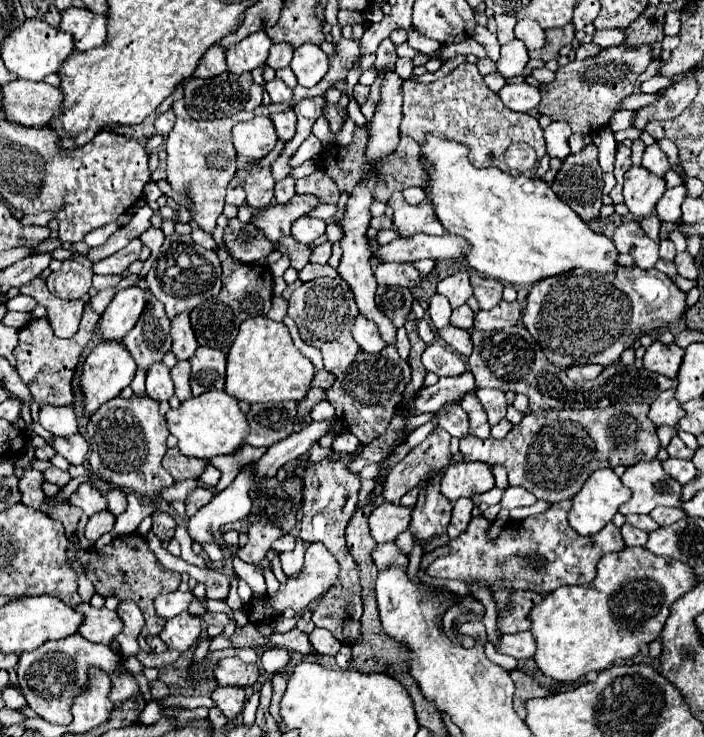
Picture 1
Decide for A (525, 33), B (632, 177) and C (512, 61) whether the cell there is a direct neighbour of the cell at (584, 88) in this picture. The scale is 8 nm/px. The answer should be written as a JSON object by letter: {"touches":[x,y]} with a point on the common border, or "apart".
{"A":"apart","B":"apart","C":"apart"}

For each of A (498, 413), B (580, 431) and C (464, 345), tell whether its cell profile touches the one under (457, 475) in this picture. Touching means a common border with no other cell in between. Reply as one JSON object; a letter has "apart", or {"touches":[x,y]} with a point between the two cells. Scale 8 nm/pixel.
{"A":"apart","B":{"touches":[477,461]},"C":"apart"}

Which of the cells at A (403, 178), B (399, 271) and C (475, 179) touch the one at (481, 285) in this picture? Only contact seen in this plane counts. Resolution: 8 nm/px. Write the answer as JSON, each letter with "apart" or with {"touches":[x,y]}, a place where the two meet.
{"A":"apart","B":"apart","C":{"touches":[488,277]}}

